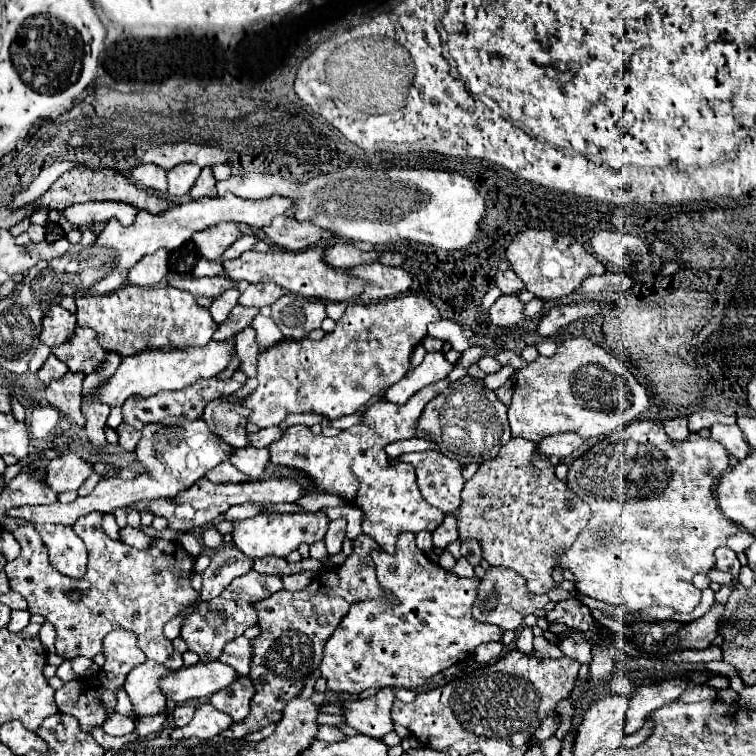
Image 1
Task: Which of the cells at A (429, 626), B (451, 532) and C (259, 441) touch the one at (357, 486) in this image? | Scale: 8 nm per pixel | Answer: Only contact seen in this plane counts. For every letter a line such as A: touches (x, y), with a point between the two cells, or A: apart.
A: touches (407, 531)
B: touches (440, 523)
C: touches (276, 439)

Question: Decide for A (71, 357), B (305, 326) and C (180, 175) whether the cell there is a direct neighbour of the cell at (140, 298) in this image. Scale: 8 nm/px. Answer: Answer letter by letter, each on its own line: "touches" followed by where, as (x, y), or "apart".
A: touches (96, 335)
B: apart
C: apart

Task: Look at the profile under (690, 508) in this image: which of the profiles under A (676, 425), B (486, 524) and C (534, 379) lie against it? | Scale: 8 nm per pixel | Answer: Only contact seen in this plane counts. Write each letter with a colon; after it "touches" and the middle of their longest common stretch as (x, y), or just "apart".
A: touches (671, 437)
B: touches (569, 547)
C: touches (621, 429)

